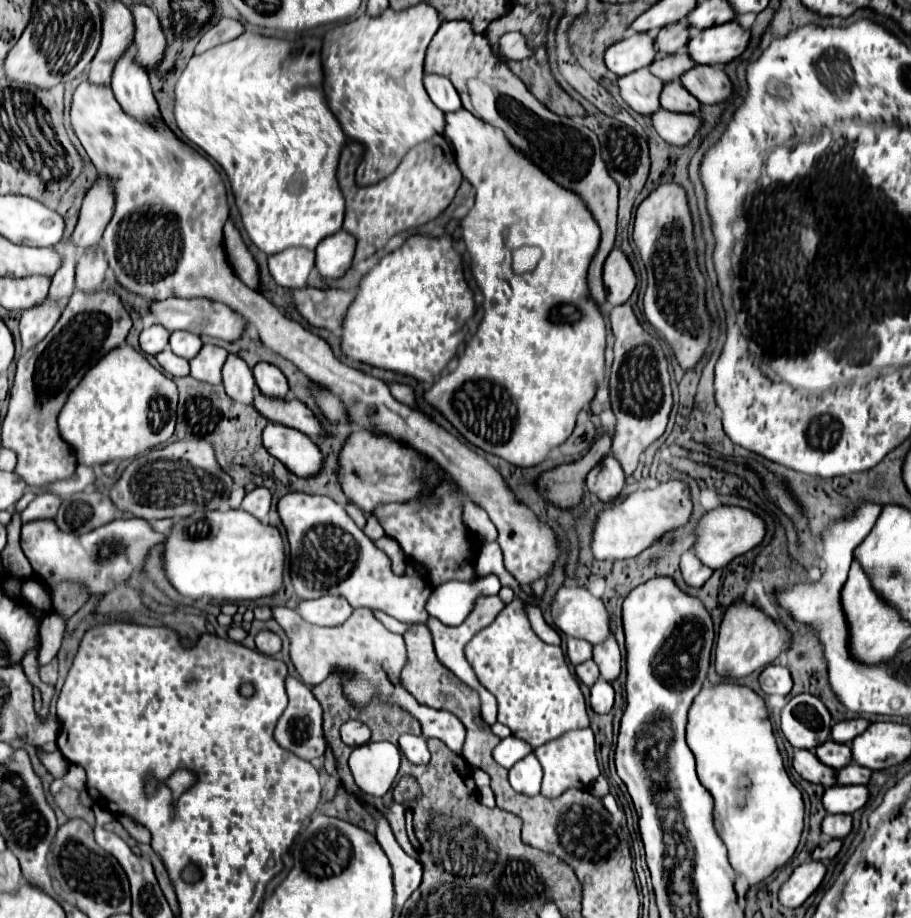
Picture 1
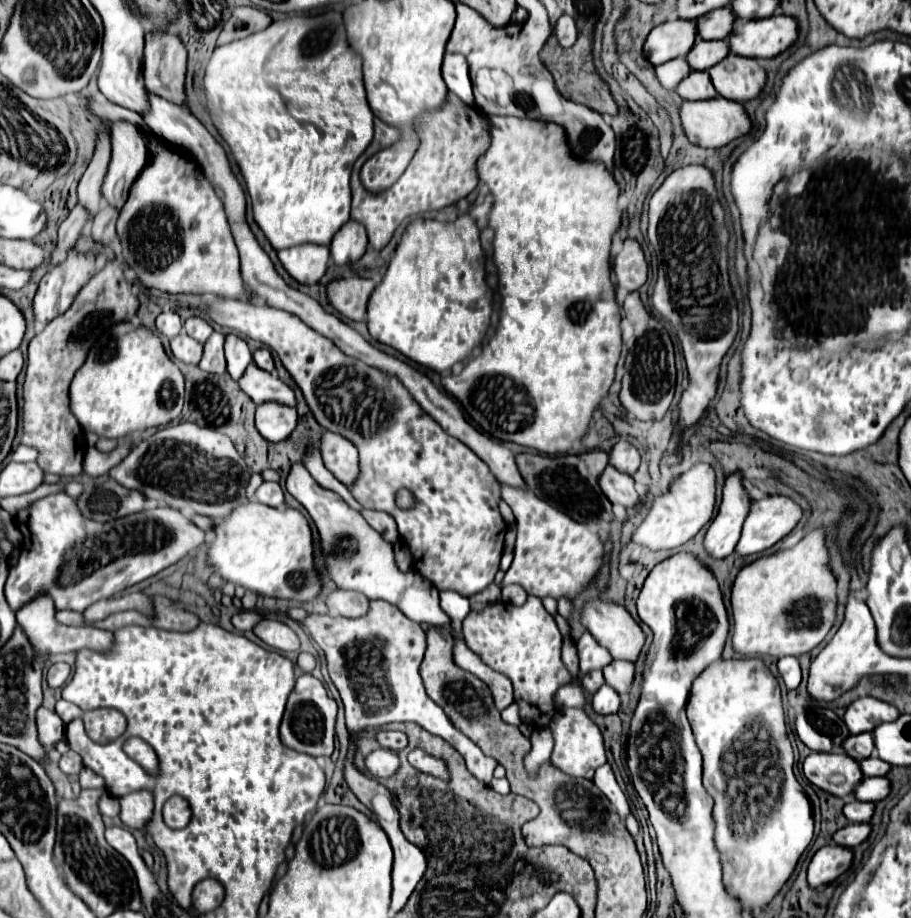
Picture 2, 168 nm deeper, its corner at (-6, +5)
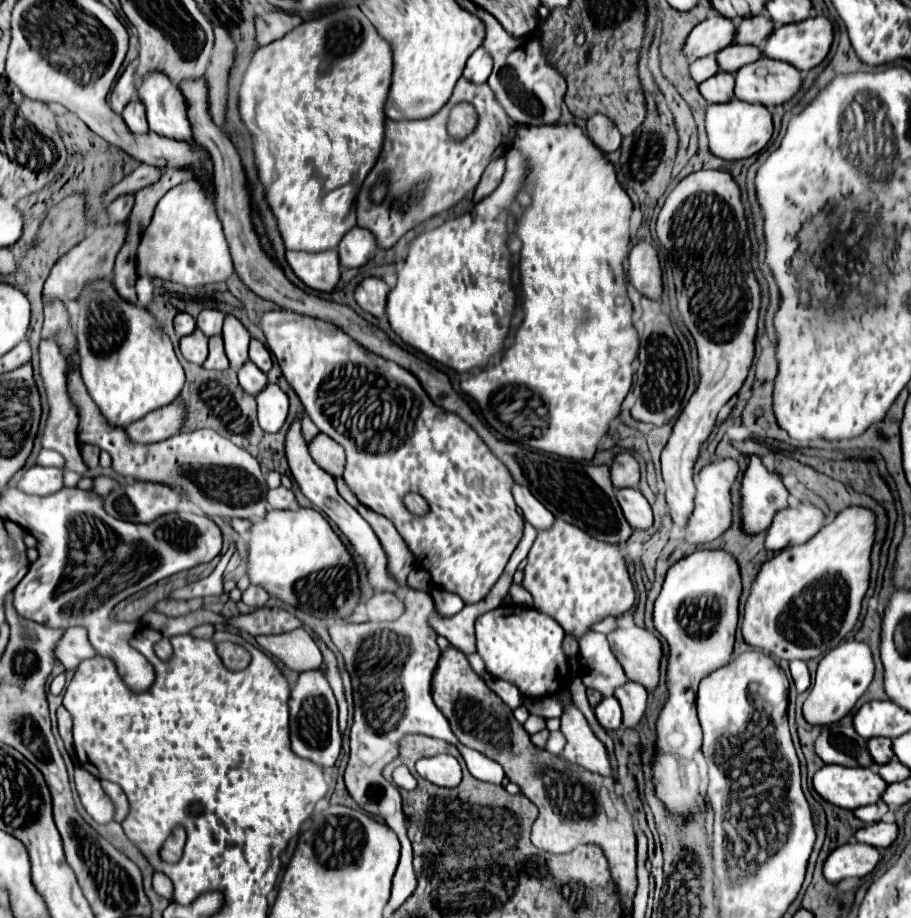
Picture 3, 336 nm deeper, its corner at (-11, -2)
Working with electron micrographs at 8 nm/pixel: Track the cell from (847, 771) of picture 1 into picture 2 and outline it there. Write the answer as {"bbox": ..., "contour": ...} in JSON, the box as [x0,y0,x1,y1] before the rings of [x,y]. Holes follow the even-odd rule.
{"bbox":[860,757,892,777],"contour":[[[878,757],[862,759],[862,761],[860,761],[860,767],[862,767],[862,773],[864,773],[866,777],[882,777],[882,775],[886,775],[886,773],[892,769],[890,763],[880,761]]]}

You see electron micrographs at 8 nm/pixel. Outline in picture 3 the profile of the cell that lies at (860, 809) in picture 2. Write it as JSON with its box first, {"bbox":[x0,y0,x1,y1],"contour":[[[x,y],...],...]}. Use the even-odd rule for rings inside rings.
{"bbox":[853,800,887,824],"contour":[[[881,800],[875,802],[875,804],[869,804],[869,806],[861,806],[857,810],[853,810],[853,814],[863,820],[865,824],[873,824],[873,822],[879,822],[885,814],[887,814],[887,804],[883,804]]]}

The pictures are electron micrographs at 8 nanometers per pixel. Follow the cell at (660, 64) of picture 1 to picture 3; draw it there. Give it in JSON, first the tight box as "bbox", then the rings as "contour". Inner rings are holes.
{"bbox":[715,44,761,72],"contour":[[[731,44],[715,54],[719,72],[737,72],[741,66],[755,62],[761,56],[757,46],[743,46],[743,44]]]}

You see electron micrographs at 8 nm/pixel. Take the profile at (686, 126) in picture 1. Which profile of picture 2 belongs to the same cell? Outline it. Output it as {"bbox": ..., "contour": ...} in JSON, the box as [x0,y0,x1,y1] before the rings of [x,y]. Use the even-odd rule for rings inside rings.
{"bbox":[680,97,752,149],"contour":[[[714,97],[714,99],[706,99],[706,101],[684,101],[684,105],[680,109],[680,117],[682,117],[686,137],[694,145],[700,145],[700,147],[720,149],[720,147],[732,143],[734,139],[740,139],[752,131],[752,119],[748,117],[744,105],[738,101],[724,99],[724,97]]]}

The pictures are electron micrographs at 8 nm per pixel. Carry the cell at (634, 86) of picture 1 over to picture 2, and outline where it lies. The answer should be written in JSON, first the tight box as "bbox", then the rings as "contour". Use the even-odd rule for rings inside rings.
{"bbox":[656,57,690,89],"contour":[[[686,57],[666,61],[656,67],[656,77],[666,89],[676,89],[678,83],[690,73],[690,65],[686,65]]]}

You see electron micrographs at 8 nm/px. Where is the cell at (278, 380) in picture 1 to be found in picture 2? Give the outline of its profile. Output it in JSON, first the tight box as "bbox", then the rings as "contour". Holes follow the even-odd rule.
{"bbox":[252,349,274,371],"contour":[[[256,349],[252,355],[254,355],[254,363],[260,369],[266,369],[266,371],[272,371],[274,369],[274,361],[272,361],[272,355],[270,355],[268,349]]]}

